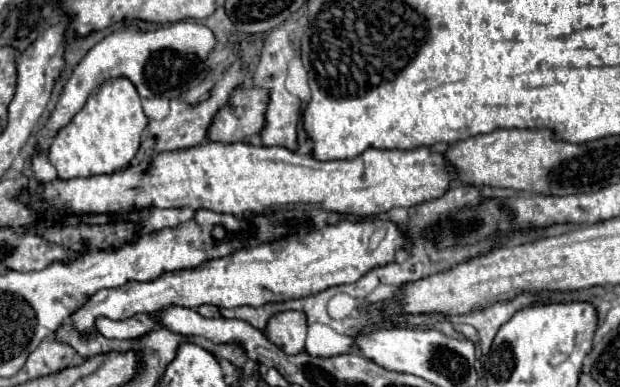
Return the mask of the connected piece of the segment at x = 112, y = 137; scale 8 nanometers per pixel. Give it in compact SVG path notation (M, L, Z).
M111 79L103 83L83 105L83 109L65 125L49 147L49 163L57 169L61 179L93 177L113 173L125 167L137 153L141 131L149 119L143 113L141 97L129 79Z

